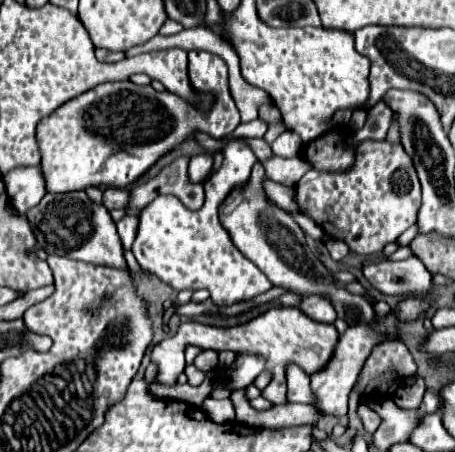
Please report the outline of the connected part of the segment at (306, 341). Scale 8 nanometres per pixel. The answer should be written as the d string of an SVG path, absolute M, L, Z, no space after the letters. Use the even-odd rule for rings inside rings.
M272 306L270 310L262 312L260 316L252 318L246 324L232 326L232 328L214 328L200 322L184 322L178 328L178 334L172 338L162 340L152 350L152 362L156 364L156 384L162 386L174 386L178 382L176 376L184 372L184 346L194 344L200 348L210 350L230 350L236 354L232 366L226 374L226 386L230 390L244 388L254 382L254 378L260 372L270 372L272 380L262 390L262 396L270 400L272 404L284 404L286 402L286 368L288 364L300 366L306 374L314 374L326 368L330 358L336 352L336 344L340 340L338 330L332 324L318 324L306 314L302 314L298 308L284 308L284 306Z

